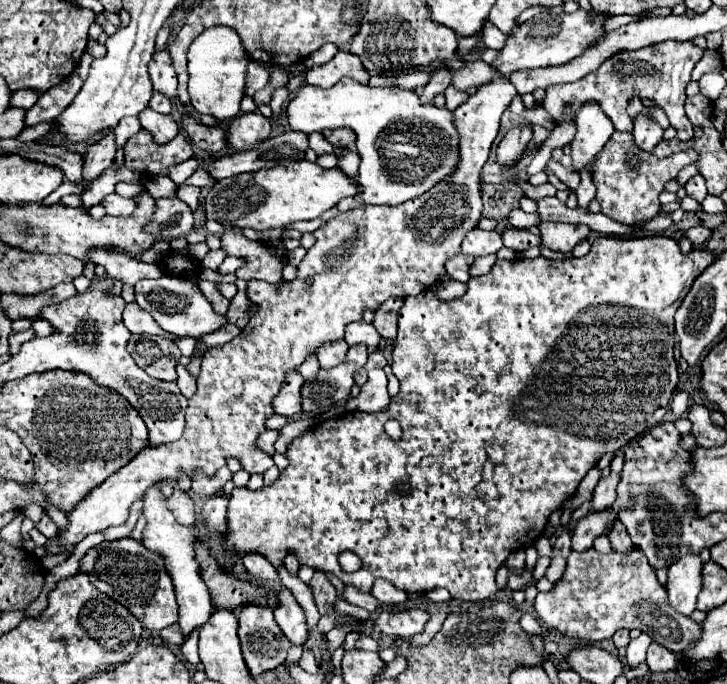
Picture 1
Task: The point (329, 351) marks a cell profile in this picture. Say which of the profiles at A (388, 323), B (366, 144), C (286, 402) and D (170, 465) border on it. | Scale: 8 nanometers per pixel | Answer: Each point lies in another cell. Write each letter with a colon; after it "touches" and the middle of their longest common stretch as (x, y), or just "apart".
A: apart
B: apart
C: apart
D: touches (328, 343)

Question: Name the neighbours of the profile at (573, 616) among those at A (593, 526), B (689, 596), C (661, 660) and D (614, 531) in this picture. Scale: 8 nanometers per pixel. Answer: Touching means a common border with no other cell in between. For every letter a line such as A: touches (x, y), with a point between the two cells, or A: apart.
A: touches (583, 550)
B: touches (672, 607)
C: touches (665, 648)
D: touches (623, 551)

